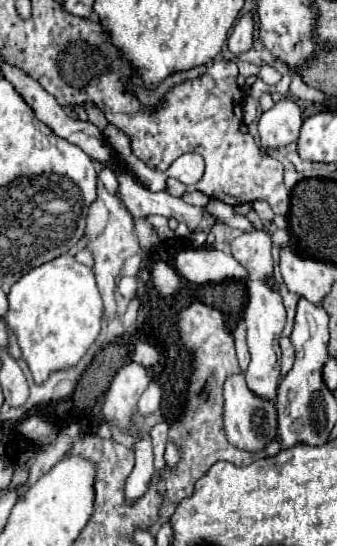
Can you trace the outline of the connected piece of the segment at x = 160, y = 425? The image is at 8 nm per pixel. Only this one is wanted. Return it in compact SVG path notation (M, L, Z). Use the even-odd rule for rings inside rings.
M165 420L157 422L151 428L151 438L153 438L153 448L155 448L155 474L163 474L165 470L165 460L163 460L163 452L165 452L165 444L167 444L167 430L169 424Z

